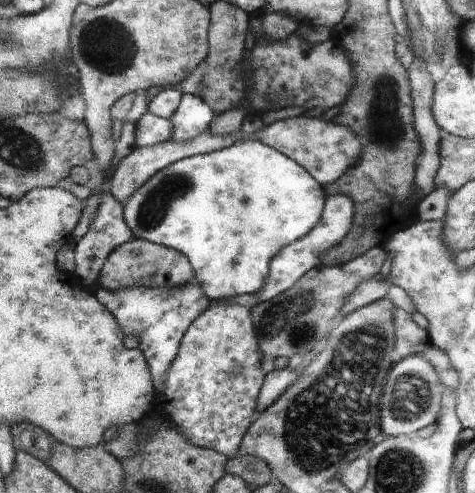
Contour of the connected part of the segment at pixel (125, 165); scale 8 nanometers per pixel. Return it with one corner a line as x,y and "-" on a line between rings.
209,129
205,130
201,135
195,137
188,142
177,143
171,141
161,142
152,146
135,146
135,149
127,155
114,169
108,178
108,191
111,195
123,205
129,197
131,197
137,189
139,189
151,176
154,176
159,170
171,165
174,161
189,157
199,156
221,148
229,147
235,143
241,136
243,131
232,133
228,136
212,135

